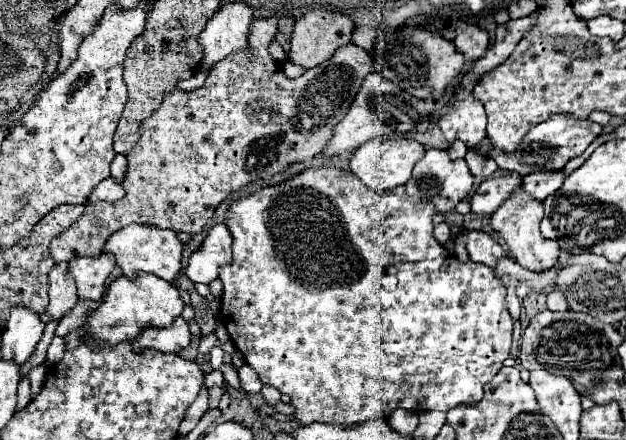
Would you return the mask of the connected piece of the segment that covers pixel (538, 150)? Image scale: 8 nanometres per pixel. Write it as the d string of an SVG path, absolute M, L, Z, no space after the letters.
M551 116L549 120L533 126L521 140L521 146L515 152L503 152L495 146L491 146L491 142L485 138L483 142L479 142L479 146L475 146L473 150L481 156L493 158L497 162L497 166L501 170L513 170L519 176L527 176L531 172L539 172L539 170L561 170L565 168L565 164L571 158L581 156L587 146L601 134L601 126L591 122L591 120L579 120L575 116Z

